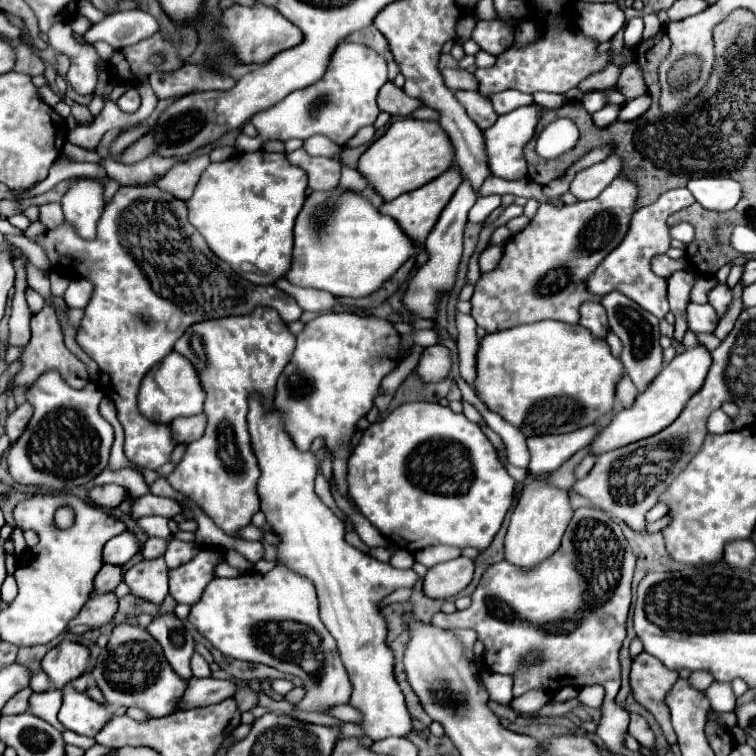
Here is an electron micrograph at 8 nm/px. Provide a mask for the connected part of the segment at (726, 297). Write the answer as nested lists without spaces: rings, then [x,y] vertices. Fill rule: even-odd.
[[[716,284],[716,286],[708,292],[708,302],[716,308],[718,316],[722,316],[722,314],[726,312],[730,300],[732,300],[732,290],[730,290],[726,284]]]

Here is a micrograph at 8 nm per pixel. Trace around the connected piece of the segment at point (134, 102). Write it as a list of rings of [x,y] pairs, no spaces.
[[[128,90],[126,94],[122,94],[122,96],[116,100],[116,104],[118,104],[118,108],[120,108],[122,112],[132,114],[132,112],[136,112],[136,110],[140,108],[140,96],[138,96],[136,90]]]

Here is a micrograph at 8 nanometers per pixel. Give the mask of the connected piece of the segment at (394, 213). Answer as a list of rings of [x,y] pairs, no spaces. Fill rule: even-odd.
[[[446,170],[438,178],[434,178],[432,182],[428,182],[428,184],[424,184],[424,186],[412,190],[412,192],[406,192],[406,194],[390,200],[390,202],[384,202],[378,210],[382,214],[386,214],[386,216],[392,216],[400,224],[400,228],[404,230],[404,234],[412,240],[414,246],[422,246],[424,240],[426,240],[426,236],[428,236],[428,232],[436,224],[440,212],[444,210],[444,206],[448,204],[448,200],[456,192],[458,184],[460,184],[460,176],[456,174],[456,170]]]

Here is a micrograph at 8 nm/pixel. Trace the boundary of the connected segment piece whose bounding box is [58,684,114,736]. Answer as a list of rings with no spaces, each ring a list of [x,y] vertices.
[[[70,684],[64,688],[64,702],[58,720],[72,732],[82,736],[96,736],[112,720],[112,708],[94,702],[86,694],[76,692]]]

